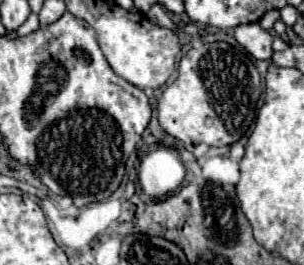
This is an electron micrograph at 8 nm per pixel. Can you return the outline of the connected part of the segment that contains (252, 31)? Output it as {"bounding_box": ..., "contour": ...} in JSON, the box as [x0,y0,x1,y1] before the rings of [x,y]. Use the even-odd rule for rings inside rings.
{"bounding_box":[235,22,273,60],"contour":[[[259,22],[237,26],[235,40],[257,60],[271,60],[273,56],[273,36],[269,30],[261,28]]]}

